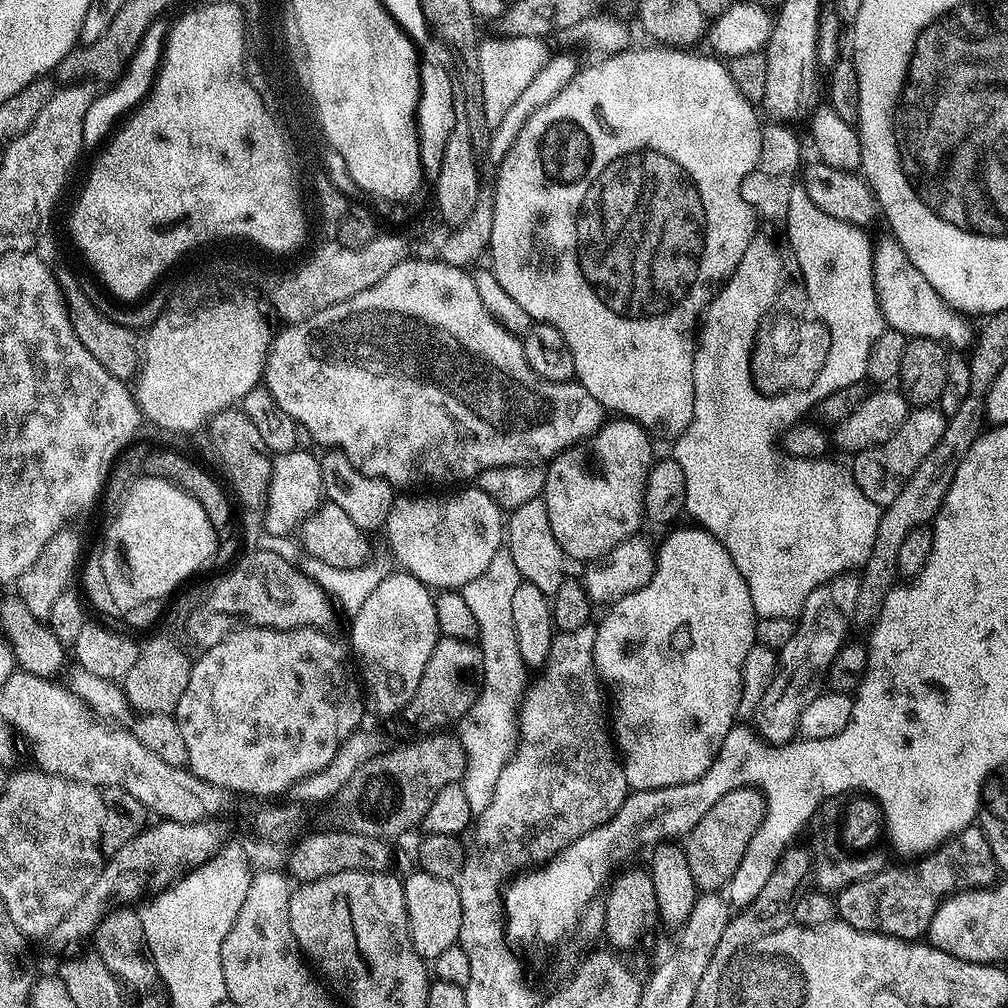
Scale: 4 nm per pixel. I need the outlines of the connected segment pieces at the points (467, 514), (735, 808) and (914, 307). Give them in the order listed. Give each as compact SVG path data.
M464 486L449 492L452 492L449 496L397 495L390 506L390 518L383 527L383 531L388 532L388 544L400 563L397 565L432 590L462 589L472 579L483 574L494 557L494 552L498 551L506 540L505 513L481 488Z
M749 786L730 790L730 794L722 794L702 819L691 825L688 841L682 847L686 854L686 862L690 862L690 874L694 874L697 889L712 894L723 889L724 884L736 871L746 854L746 846L750 846L750 838L758 834L758 826L762 826L762 818L768 812L764 794L759 787Z
M895 240L889 244L875 245L872 253L872 271L876 273L876 297L884 315L885 325L896 332L901 332L904 338L917 336L937 340L945 346L956 350L967 349L974 340L974 328L968 325L969 317L957 312L940 297L938 290L922 278L922 270L910 262L910 258Z

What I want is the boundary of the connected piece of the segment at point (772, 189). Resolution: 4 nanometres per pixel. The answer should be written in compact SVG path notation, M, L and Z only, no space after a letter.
M784 122L765 123L760 129L762 150L758 150L758 162L746 178L742 178L740 193L747 204L756 211L757 217L783 221L790 210L792 191L798 187L798 177L802 172L800 164L800 140L796 132Z

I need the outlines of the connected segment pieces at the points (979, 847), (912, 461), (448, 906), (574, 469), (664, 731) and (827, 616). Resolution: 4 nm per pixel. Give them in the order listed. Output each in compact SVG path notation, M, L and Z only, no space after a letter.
M969 826L957 832L943 844L925 852L911 862L900 862L897 868L886 866L868 880L859 880L843 888L834 900L834 912L845 924L863 932L881 932L883 936L896 936L900 940L919 941L925 935L943 900L957 890L987 886L997 879L998 869L990 846L979 826Z
M913 407L906 422L902 422L902 426L898 426L898 430L894 430L894 434L886 438L886 442L870 446L851 457L850 471L854 482L858 482L858 490L862 490L862 494L866 494L866 498L870 498L870 502L875 504L883 506L894 502L894 498L898 498L898 490L902 490L910 474L918 470L922 458L926 458L926 454L930 454L930 450L938 446L942 430L946 430L946 417L939 407Z
M413 870L403 877L404 897L406 898L406 914L408 915L408 933L410 942L421 960L431 962L438 958L450 946L458 943L462 930L462 898L460 889L451 880L434 878L434 874L426 874Z
M612 418L584 443L572 444L564 452L553 456L546 468L546 486L543 501L546 514L550 514L550 530L558 538L565 557L569 561L584 560L591 562L606 554L614 546L628 540L641 531L644 518L644 491L648 471L652 469L652 440L647 428L634 420Z
M691 526L692 528L676 528L673 527L668 537L661 542L660 548L655 549L656 569L654 570L650 582L646 582L646 586L642 590L634 590L634 594L626 594L626 598L622 598L618 603L611 605L607 609L608 612L604 616L604 621L599 621L596 627L596 642L594 644L594 660L596 662L596 670L600 674L601 681L606 685L607 691L616 699L616 705L610 708L610 731L614 737L614 743L618 749L618 755L624 766L626 774L626 782L629 789L641 792L642 790L650 790L651 788L665 788L666 786L674 786L675 784L684 784L686 782L694 782L700 779L700 775L710 766L710 762L714 762L716 751L722 746L722 738L726 738L726 734L737 723L738 702L740 701L740 675L742 674L742 666L746 662L746 654L750 654L753 644L756 643L756 621L758 619L754 610L754 602L750 602L750 590L746 587L746 578L742 578L742 574L738 574L738 566L734 566L734 562L730 558L730 554L726 554L726 546L722 546L722 542L718 542L718 538L714 538L706 529L699 526Z
M855 571L839 572L806 598L806 606L802 606L795 621L796 629L794 634L790 634L790 642L778 650L776 673L754 713L755 731L766 745L781 746L797 739L802 710L820 696L826 684L828 667L849 639L848 628L854 618L859 585L860 577Z

